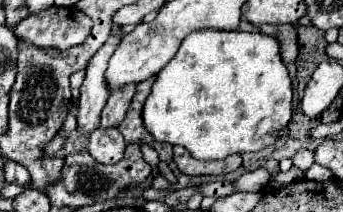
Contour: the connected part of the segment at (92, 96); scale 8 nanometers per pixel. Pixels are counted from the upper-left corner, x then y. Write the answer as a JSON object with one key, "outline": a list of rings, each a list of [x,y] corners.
{"outline":[[[113,24],[107,44],[103,44],[101,52],[95,52],[95,58],[91,58],[91,64],[87,64],[77,112],[77,124],[83,134],[89,134],[99,126],[99,114],[111,94],[107,92],[107,84],[103,84],[103,72],[107,70],[107,62],[115,52],[117,44],[121,44],[123,36],[123,26]]]}

